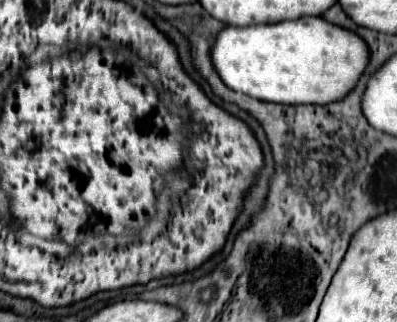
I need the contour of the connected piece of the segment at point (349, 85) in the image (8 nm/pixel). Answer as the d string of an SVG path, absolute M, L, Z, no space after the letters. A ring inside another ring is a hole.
M321 16L243 28L227 26L213 48L213 64L231 90L277 104L329 104L343 100L357 86L369 60L371 50L361 36Z

